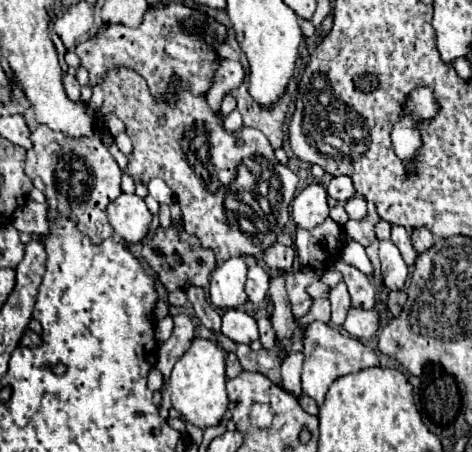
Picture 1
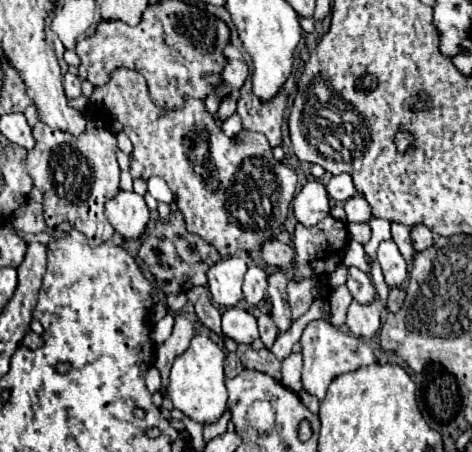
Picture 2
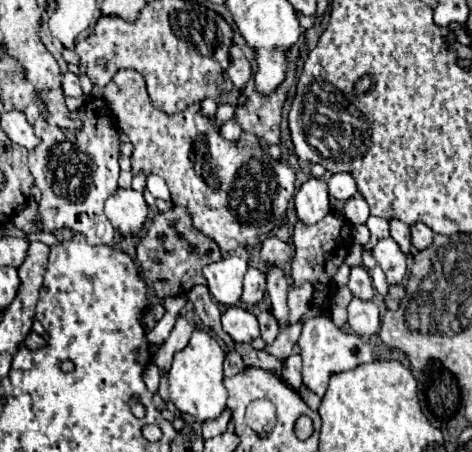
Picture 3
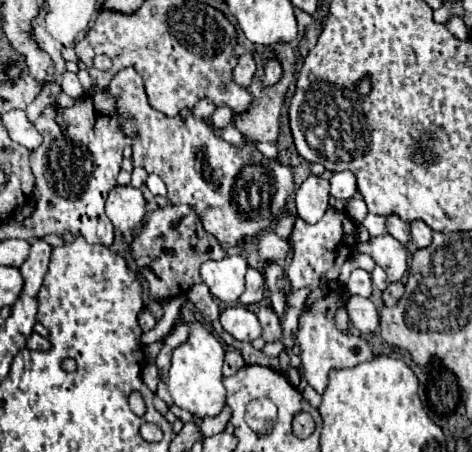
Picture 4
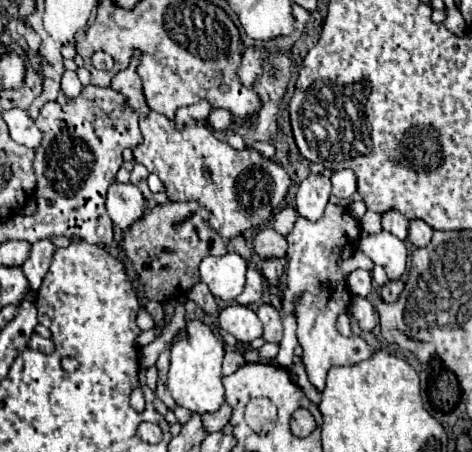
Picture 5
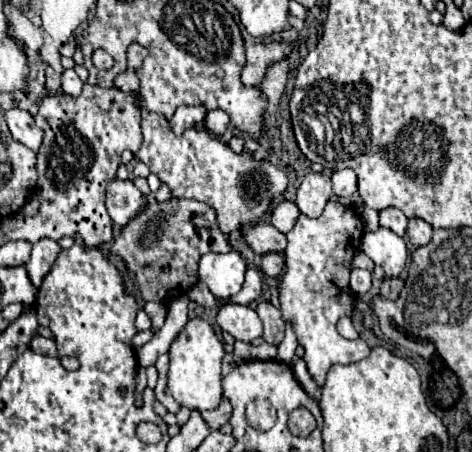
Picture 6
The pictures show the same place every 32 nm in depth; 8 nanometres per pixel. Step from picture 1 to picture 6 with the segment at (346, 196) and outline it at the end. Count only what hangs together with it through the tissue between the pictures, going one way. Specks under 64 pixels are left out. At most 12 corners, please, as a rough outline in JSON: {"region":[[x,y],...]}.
{"region":[[352,170],[332,172],[332,192],[346,200],[358,190]]}

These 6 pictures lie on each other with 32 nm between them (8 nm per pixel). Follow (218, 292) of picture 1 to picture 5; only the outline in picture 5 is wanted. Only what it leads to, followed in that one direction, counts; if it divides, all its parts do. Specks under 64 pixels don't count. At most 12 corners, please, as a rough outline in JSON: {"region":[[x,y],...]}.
{"region":[[234,252],[208,256],[200,276],[216,298],[234,302],[248,262]]}

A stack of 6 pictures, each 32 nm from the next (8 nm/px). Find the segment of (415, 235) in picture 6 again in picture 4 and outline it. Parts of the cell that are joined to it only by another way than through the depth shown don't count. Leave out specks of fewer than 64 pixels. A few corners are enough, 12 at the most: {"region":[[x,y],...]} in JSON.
{"region":[[422,220],[410,224],[416,248],[432,242],[432,230]]}

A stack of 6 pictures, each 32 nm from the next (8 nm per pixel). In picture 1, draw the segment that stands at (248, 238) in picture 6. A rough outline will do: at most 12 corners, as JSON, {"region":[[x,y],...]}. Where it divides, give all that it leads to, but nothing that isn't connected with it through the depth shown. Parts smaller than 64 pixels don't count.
{"region":[[274,244],[264,252],[270,270],[286,272],[292,268],[296,250]]}

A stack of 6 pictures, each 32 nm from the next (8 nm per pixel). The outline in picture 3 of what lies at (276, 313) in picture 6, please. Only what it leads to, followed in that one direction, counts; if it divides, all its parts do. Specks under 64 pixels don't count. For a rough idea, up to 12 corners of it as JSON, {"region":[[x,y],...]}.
{"region":[[260,312],[260,334],[266,344],[272,344],[280,332],[270,312]]}

